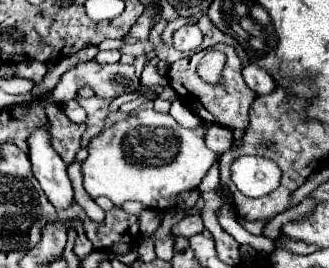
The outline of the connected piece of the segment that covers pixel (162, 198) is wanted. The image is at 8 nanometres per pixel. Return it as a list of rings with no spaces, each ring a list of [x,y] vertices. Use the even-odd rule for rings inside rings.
[[[144,108],[128,118],[112,124],[110,128],[102,130],[98,136],[94,136],[88,142],[88,158],[82,162],[82,174],[84,174],[84,188],[88,196],[106,196],[116,206],[124,204],[126,200],[136,200],[144,204],[146,208],[168,212],[170,208],[176,208],[176,196],[186,190],[196,190],[210,170],[210,166],[218,160],[218,154],[206,148],[204,144],[204,128],[186,130],[182,128],[170,114],[160,114],[154,108]]]

